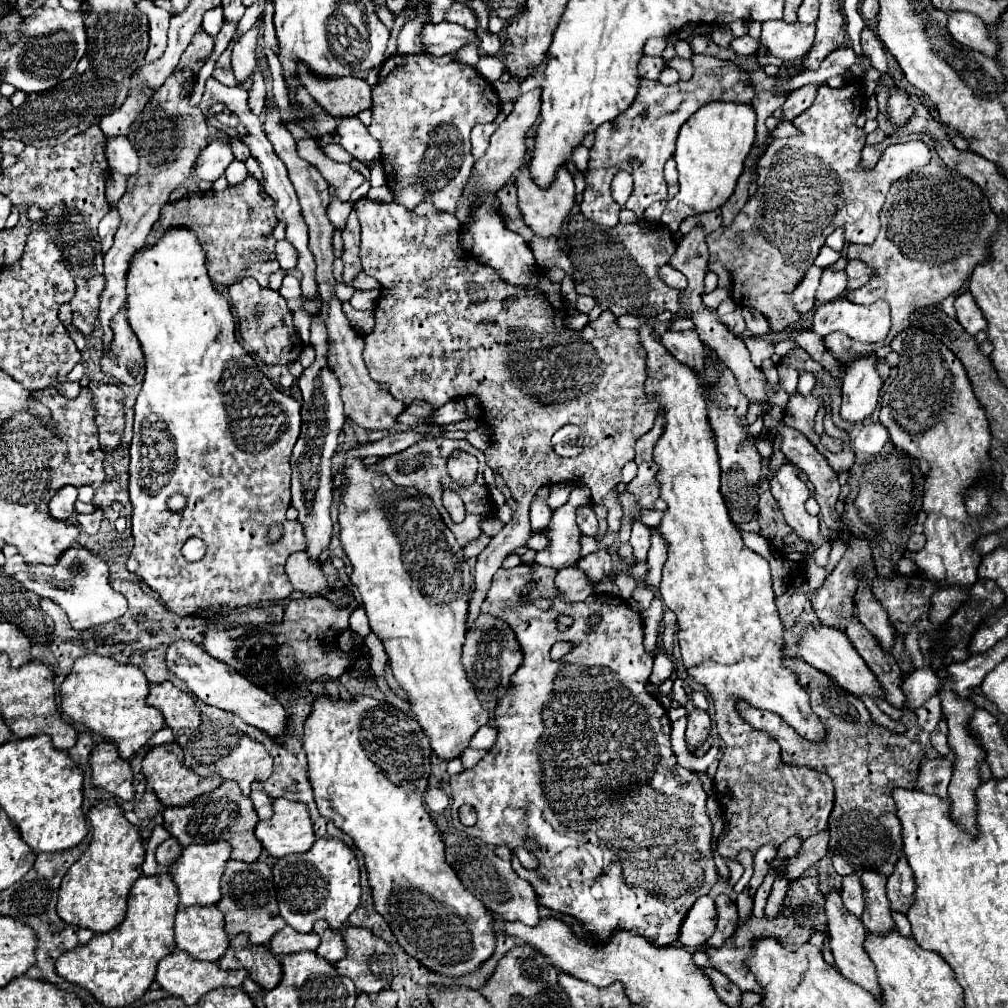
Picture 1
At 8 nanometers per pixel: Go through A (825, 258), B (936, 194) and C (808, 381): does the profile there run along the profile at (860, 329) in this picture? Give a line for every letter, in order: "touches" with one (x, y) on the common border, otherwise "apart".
A: apart
B: touches (865, 304)
C: apart

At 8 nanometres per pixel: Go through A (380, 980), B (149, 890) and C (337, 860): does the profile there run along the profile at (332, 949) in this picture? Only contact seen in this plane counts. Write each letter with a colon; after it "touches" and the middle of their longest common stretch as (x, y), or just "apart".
A: touches (345, 946)
B: apart
C: touches (327, 922)

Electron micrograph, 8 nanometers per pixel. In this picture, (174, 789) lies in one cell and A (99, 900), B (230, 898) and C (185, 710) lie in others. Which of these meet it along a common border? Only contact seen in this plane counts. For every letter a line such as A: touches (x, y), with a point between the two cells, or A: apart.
A: apart
B: apart
C: touches (178, 743)

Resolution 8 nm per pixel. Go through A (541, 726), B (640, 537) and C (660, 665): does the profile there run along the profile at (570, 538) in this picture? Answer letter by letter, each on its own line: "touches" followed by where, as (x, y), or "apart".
A: touches (545, 566)
B: apart
C: apart

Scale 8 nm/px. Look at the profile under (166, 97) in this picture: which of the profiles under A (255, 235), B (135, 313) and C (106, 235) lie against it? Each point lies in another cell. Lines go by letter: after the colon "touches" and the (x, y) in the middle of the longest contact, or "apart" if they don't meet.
A: touches (154, 224)
B: touches (128, 272)
C: touches (117, 229)

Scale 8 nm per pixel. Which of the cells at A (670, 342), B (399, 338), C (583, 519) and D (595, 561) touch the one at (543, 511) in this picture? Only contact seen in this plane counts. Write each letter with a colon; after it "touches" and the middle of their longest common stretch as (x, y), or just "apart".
A: apart
B: touches (530, 506)
C: apart
D: apart

